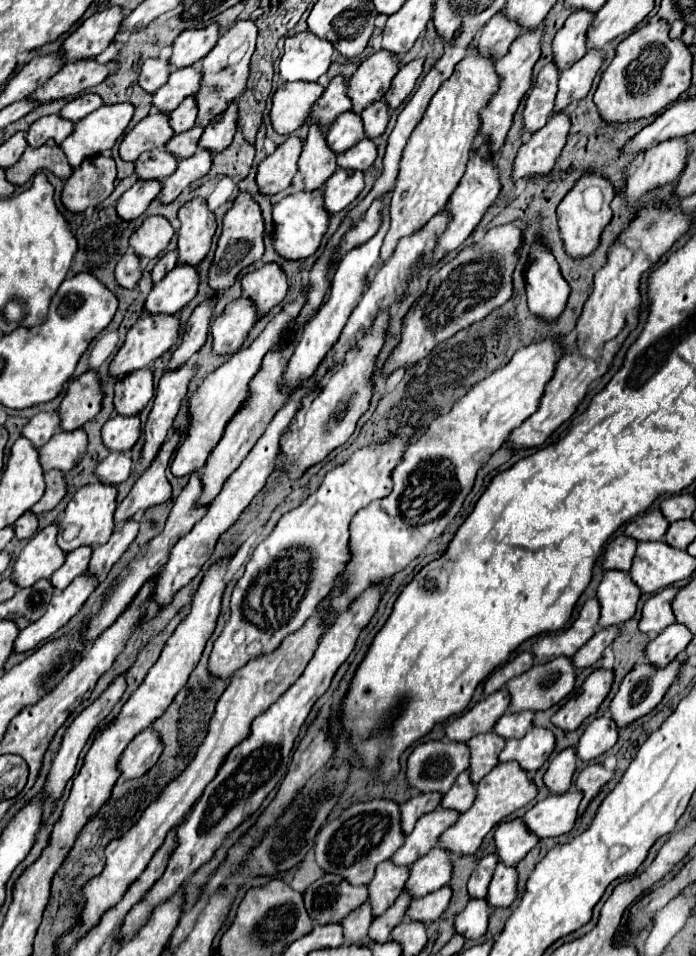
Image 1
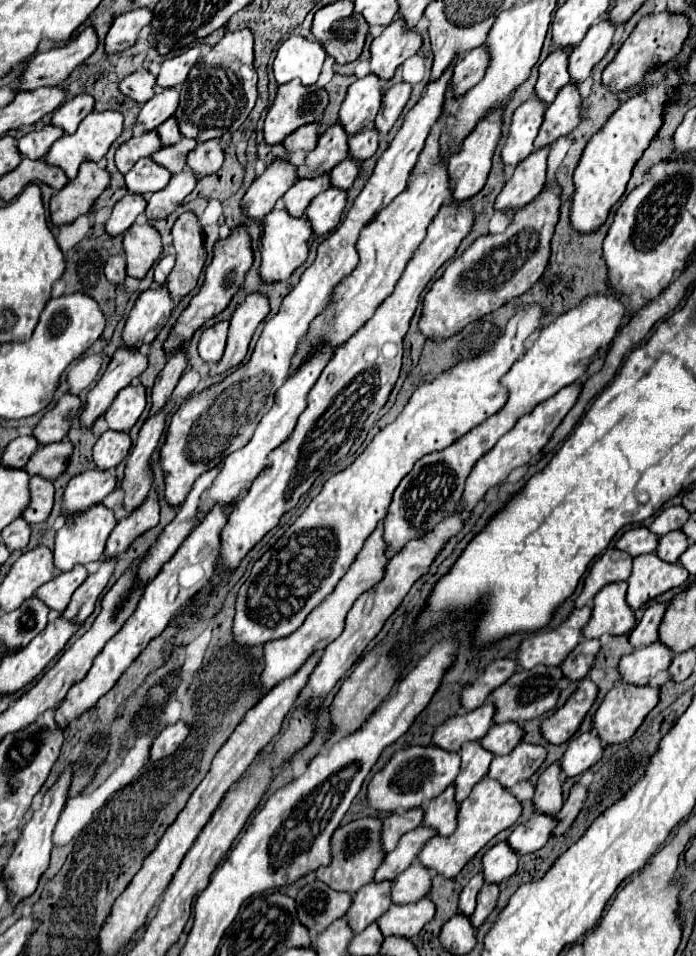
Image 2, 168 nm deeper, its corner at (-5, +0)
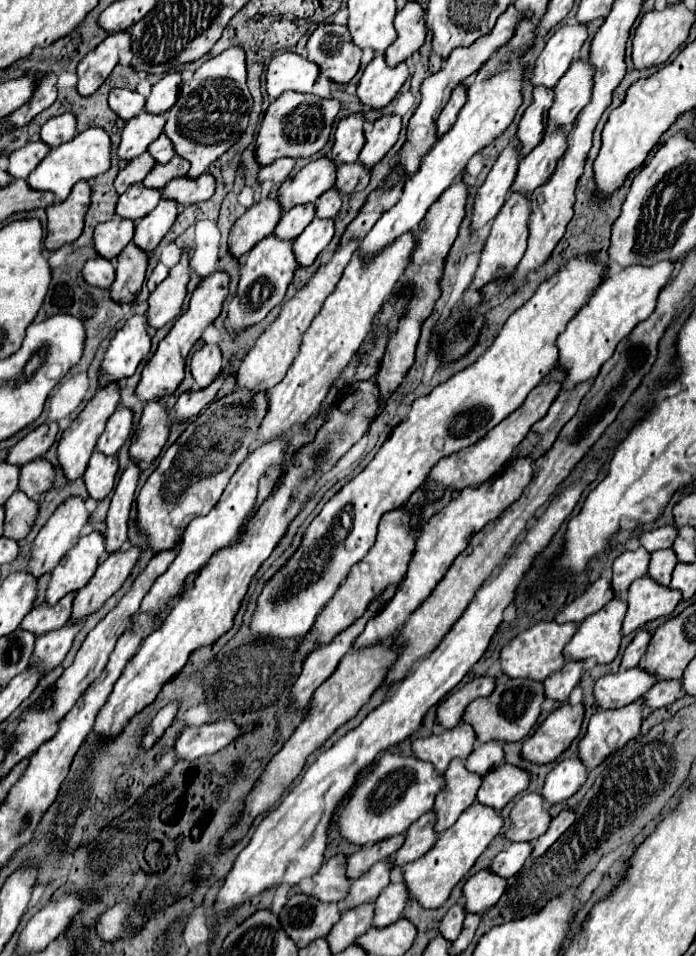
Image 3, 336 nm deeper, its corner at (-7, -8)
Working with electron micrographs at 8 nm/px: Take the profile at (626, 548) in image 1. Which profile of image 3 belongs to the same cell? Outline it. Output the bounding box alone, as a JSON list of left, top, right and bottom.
[555,578,615,624]

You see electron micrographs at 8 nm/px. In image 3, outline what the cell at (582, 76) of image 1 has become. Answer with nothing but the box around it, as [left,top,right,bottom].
[509,132,565,196]

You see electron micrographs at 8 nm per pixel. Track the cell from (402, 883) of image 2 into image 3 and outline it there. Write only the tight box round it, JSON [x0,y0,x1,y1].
[373,882,409,928]

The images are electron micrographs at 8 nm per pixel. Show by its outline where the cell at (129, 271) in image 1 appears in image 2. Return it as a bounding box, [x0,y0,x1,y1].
[105,256,127,284]

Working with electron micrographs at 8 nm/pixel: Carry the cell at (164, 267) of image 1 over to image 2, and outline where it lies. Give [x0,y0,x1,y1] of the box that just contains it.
[155,254,175,286]

